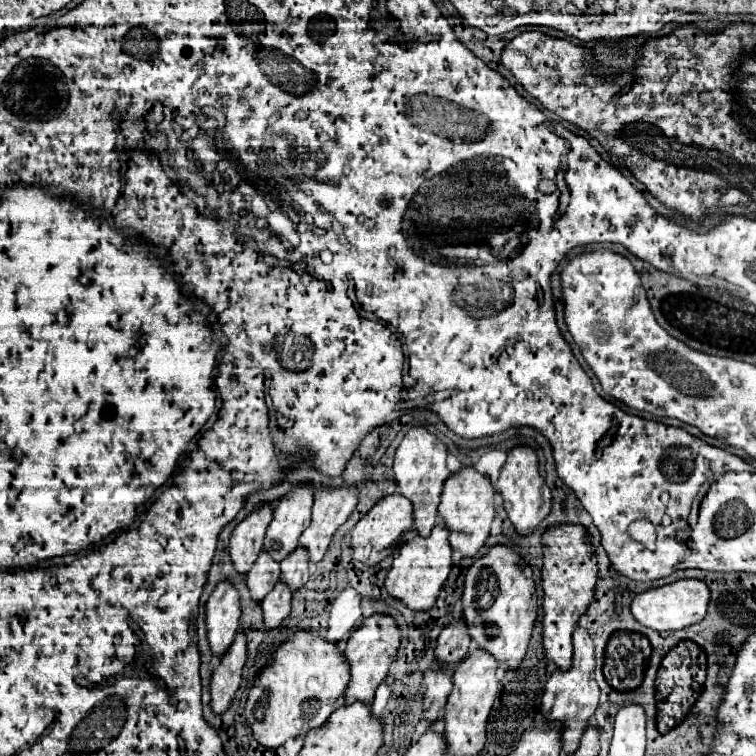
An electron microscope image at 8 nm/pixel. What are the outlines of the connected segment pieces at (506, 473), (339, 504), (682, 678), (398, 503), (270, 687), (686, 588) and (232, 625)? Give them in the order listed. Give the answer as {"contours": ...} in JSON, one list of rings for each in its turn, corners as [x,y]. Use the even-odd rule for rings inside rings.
{"contours":[[[[517,445],[509,451],[507,461],[501,469],[501,475],[493,485],[501,493],[503,507],[507,511],[509,519],[513,521],[517,533],[521,533],[521,535],[529,535],[551,509],[551,491],[539,473],[537,453],[527,445]]],[[[319,487],[315,491],[311,525],[301,533],[299,543],[309,549],[309,561],[321,561],[331,537],[347,521],[359,499],[359,487]]],[[[693,641],[677,643],[663,657],[663,661],[659,665],[657,681],[655,681],[655,687],[657,687],[657,695],[655,695],[657,697],[657,729],[661,733],[667,733],[669,729],[673,729],[685,721],[693,703],[697,703],[697,699],[701,697],[705,675],[707,675],[707,655]]],[[[399,493],[387,495],[379,499],[373,509],[361,517],[361,521],[351,531],[351,547],[353,547],[353,559],[365,563],[365,565],[377,565],[381,559],[389,557],[397,543],[401,541],[401,535],[413,527],[413,505]]],[[[311,629],[295,631],[285,643],[281,643],[271,653],[269,663],[259,671],[257,679],[249,687],[245,703],[245,719],[253,729],[253,737],[265,747],[279,747],[289,737],[305,735],[309,729],[323,725],[329,719],[329,715],[339,707],[347,683],[349,683],[349,663],[345,663],[345,655],[339,651],[337,643],[323,639]]],[[[681,579],[663,587],[653,587],[643,593],[639,593],[631,603],[633,617],[643,623],[645,627],[651,627],[655,631],[677,631],[683,627],[689,627],[693,623],[699,623],[705,613],[711,599],[711,591],[705,581],[701,579]]],[[[221,579],[215,585],[205,609],[209,645],[217,655],[223,655],[227,647],[233,643],[233,637],[239,629],[241,605],[235,585],[229,579]]]]}

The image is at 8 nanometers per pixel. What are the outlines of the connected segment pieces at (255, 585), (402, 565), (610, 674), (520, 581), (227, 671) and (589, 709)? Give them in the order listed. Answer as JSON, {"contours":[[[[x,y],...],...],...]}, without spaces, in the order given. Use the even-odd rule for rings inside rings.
{"contours":[[[[261,551],[257,563],[253,563],[247,575],[247,585],[251,589],[253,599],[261,601],[273,589],[277,579],[279,579],[279,563],[275,559],[269,559],[267,551]]],[[[439,523],[433,527],[429,537],[415,535],[415,531],[405,533],[405,541],[393,553],[393,565],[385,579],[385,587],[389,595],[401,599],[409,609],[427,611],[433,607],[449,571],[451,571],[449,531],[445,531],[445,523]]],[[[617,631],[605,647],[603,673],[609,685],[617,691],[631,691],[643,679],[649,665],[649,639],[641,633]]],[[[493,545],[467,569],[465,591],[461,599],[463,617],[469,623],[469,635],[497,661],[517,669],[527,653],[531,631],[537,619],[535,579],[527,561],[523,561],[523,557],[507,545]]],[[[239,631],[233,647],[221,657],[217,669],[211,675],[211,707],[215,713],[227,711],[231,705],[235,691],[241,683],[241,671],[247,659],[247,639],[245,633]]],[[[577,627],[573,633],[573,663],[569,669],[553,669],[545,693],[541,699],[541,711],[547,721],[561,721],[563,725],[563,749],[573,755],[579,747],[581,735],[599,705],[599,685],[595,681],[595,647],[587,629]]]]}

